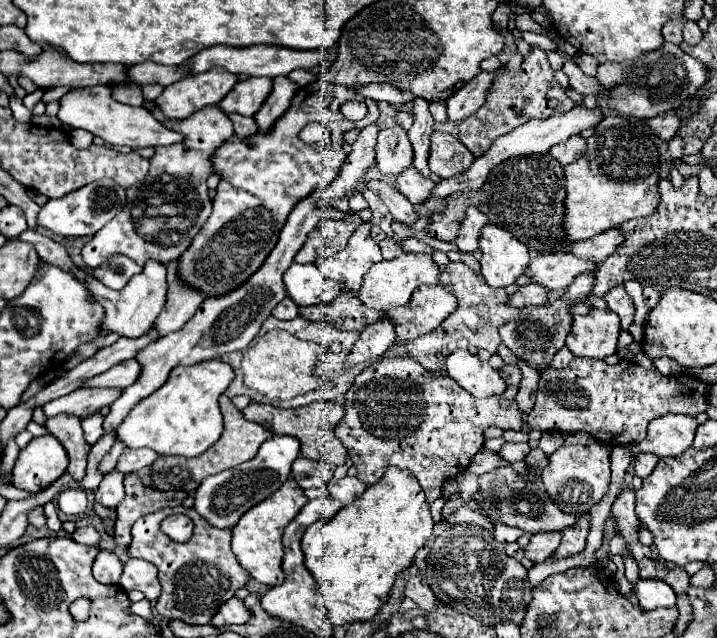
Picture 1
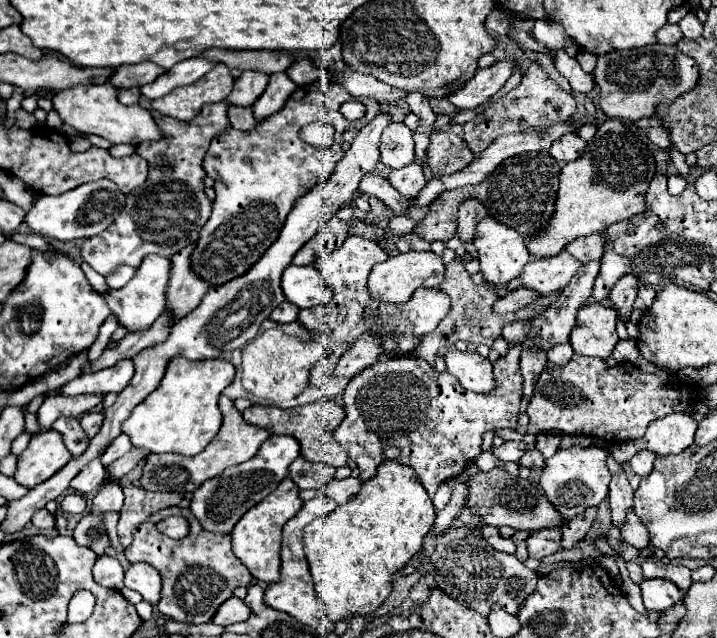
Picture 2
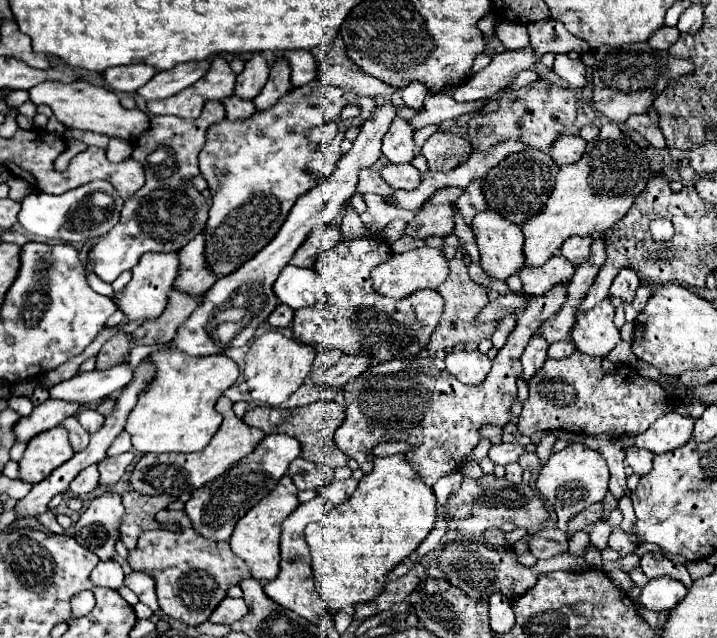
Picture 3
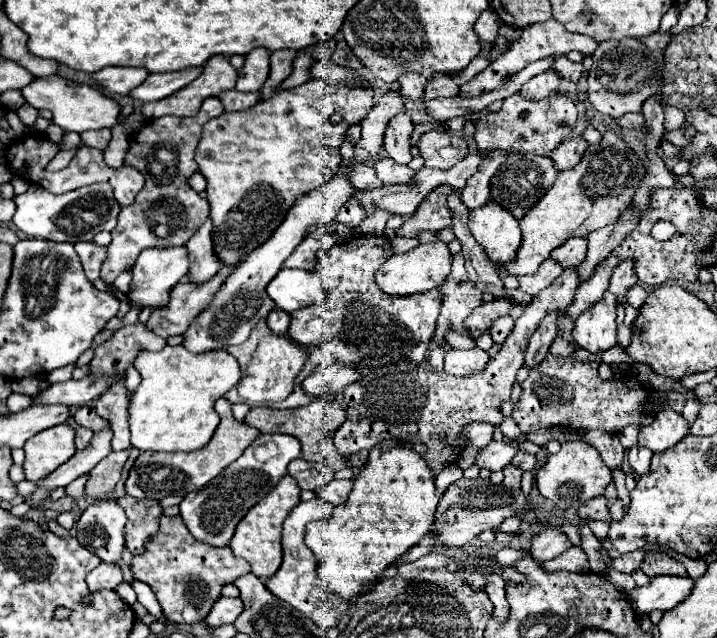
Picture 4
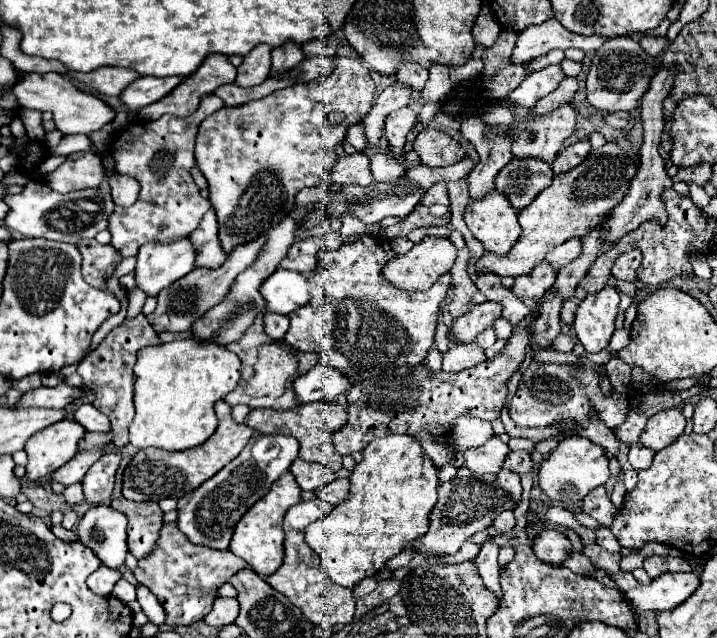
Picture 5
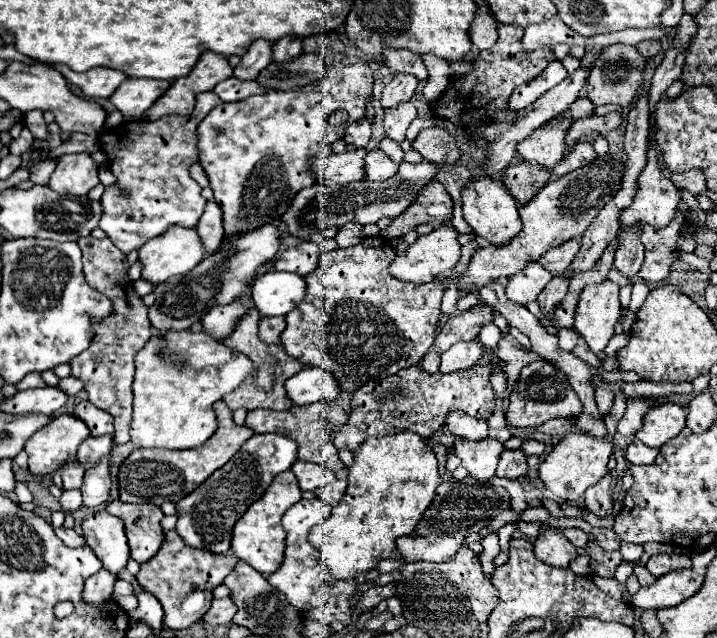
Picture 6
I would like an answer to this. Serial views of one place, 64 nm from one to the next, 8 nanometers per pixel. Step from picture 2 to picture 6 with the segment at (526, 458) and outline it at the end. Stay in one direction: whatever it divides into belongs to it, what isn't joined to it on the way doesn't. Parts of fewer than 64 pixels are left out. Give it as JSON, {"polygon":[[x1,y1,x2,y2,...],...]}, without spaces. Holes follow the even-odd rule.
{"polygon":[[504,450,500,454,500,462,496,468,496,476,500,478,520,478,528,472,526,456,522,450]]}

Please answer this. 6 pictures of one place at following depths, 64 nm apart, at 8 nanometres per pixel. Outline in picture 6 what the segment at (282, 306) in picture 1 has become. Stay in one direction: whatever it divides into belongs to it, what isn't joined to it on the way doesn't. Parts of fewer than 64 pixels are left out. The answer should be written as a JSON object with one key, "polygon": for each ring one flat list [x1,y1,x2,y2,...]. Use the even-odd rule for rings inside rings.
{"polygon":[[270,316,270,318,262,318,260,320,260,340,264,340,266,344,278,344,278,338,282,334,286,326,284,316]]}

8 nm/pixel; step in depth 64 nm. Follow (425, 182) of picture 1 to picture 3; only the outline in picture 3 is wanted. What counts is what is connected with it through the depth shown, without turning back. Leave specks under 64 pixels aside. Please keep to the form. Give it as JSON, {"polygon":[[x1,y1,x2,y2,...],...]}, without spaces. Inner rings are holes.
{"polygon":[[382,164,380,168,380,176,392,186,392,188,404,188,404,190,412,190,420,184,420,172,412,166,412,164,404,164,404,166,394,166,394,164]]}

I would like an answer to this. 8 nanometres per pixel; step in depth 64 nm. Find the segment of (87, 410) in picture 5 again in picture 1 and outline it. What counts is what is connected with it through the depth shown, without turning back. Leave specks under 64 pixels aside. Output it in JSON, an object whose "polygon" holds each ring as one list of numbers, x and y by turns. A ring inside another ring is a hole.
{"polygon":[[92,414,92,416,86,416,84,420,82,420,82,428,84,428,84,438,90,442,90,444,94,444,102,434,104,434,104,430,102,430,102,416,100,414]]}

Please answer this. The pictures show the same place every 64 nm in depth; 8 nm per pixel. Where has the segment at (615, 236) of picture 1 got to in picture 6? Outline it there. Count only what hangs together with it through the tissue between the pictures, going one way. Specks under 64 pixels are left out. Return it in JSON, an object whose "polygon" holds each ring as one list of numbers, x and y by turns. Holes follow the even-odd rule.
{"polygon":[[578,238,568,240,568,242,564,242,564,244,556,246,556,248,550,248,548,252,544,252,544,256,540,256,538,262,540,262,544,268,548,268,548,272,558,274,558,272,566,270,568,264,572,264,572,260,574,260,578,248,580,248,580,240,578,240]]}

